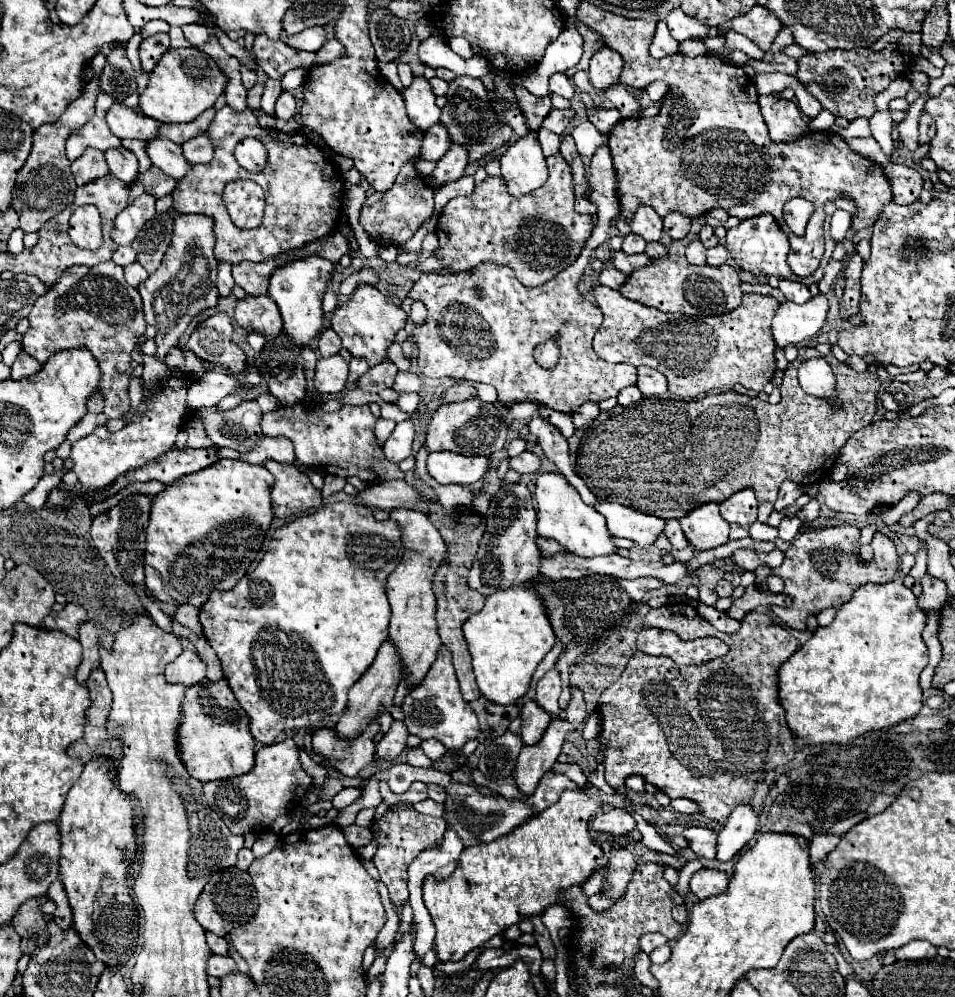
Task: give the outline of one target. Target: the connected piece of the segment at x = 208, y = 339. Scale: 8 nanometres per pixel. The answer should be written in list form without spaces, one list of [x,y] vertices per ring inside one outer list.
[[[216,312],[200,322],[188,338],[188,348],[198,358],[220,364],[232,372],[240,372],[244,368],[246,356],[232,342],[232,320],[226,312]]]

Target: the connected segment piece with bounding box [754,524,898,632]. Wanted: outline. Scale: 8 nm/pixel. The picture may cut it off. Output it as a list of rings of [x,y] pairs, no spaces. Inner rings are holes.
[[[850,524],[840,526],[826,526],[826,528],[808,528],[804,534],[792,540],[790,548],[784,552],[786,558],[778,568],[760,566],[754,570],[756,574],[756,586],[764,592],[768,592],[768,576],[780,576],[784,580],[784,594],[794,600],[790,608],[772,606],[774,616],[792,630],[804,630],[808,616],[818,616],[826,608],[838,608],[844,602],[850,600],[850,594],[868,582],[874,584],[886,584],[896,578],[898,572],[898,554],[894,548],[894,542],[882,534],[876,532],[872,538],[872,550],[874,558],[870,562],[864,562],[858,554],[860,546],[860,530]]]

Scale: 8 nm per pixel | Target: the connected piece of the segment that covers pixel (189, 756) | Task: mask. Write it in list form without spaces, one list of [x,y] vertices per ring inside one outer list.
[[[206,678],[202,684],[186,688],[182,710],[184,720],[178,730],[178,740],[182,760],[190,776],[200,782],[210,782],[220,778],[234,778],[252,770],[256,742],[250,736],[250,716],[246,716],[224,678],[218,682]]]

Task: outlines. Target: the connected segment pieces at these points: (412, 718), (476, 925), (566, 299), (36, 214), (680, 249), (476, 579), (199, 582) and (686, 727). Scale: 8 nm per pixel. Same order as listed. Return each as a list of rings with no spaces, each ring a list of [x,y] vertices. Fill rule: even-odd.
[[[444,645],[438,651],[436,660],[432,664],[430,672],[426,674],[426,678],[422,680],[422,684],[418,688],[414,688],[414,692],[410,692],[404,698],[402,710],[404,710],[404,724],[406,724],[410,734],[414,734],[422,740],[436,738],[446,748],[458,750],[468,740],[474,740],[480,732],[474,712],[470,710],[470,706],[464,702],[462,694],[460,694],[460,686],[458,686],[458,680],[456,680],[452,655]]]
[[[564,790],[560,800],[546,808],[544,812],[528,818],[524,824],[514,828],[488,844],[470,846],[462,852],[458,868],[446,880],[436,880],[428,876],[424,880],[424,904],[436,926],[434,948],[440,962],[462,960],[470,950],[482,946],[492,936],[502,934],[508,926],[518,924],[520,920],[542,914],[544,908],[560,900],[560,890],[584,882],[592,872],[606,866],[606,856],[600,844],[590,834],[590,818],[600,808],[600,796],[584,790]]]
[[[608,144],[598,148],[596,154],[592,156],[592,164],[588,170],[588,184],[590,184],[590,200],[598,204],[596,226],[592,234],[588,236],[576,262],[564,272],[560,272],[554,280],[536,288],[526,288],[518,282],[518,278],[514,276],[514,270],[510,270],[508,266],[482,262],[476,268],[466,270],[466,272],[428,272],[428,274],[422,274],[420,280],[412,284],[412,288],[408,290],[408,298],[422,300],[424,306],[428,308],[426,322],[414,326],[414,332],[412,332],[414,344],[418,350],[418,358],[416,358],[418,368],[424,376],[430,376],[430,378],[450,376],[450,378],[466,378],[466,380],[484,382],[496,388],[498,402],[504,406],[512,406],[516,402],[538,402],[542,406],[548,406],[564,414],[574,414],[586,400],[600,402],[610,396],[618,396],[622,388],[636,384],[638,380],[636,366],[604,362],[592,350],[594,332],[600,328],[600,308],[590,304],[578,292],[578,282],[590,264],[594,248],[608,240],[610,222],[620,214],[616,172],[612,166]],[[546,340],[554,340],[556,346],[560,348],[559,362],[550,370],[542,368],[534,360],[534,348]]]
[[[94,76],[82,90],[82,94],[66,108],[66,112],[60,116],[54,124],[44,124],[32,134],[32,152],[26,160],[26,164],[20,168],[16,186],[12,192],[12,208],[20,216],[20,228],[24,232],[38,232],[46,220],[58,216],[58,212],[66,210],[74,202],[74,176],[70,172],[70,160],[66,156],[66,140],[72,132],[80,130],[92,116],[94,116],[94,104],[96,96],[100,94],[100,76]]]
[[[687,235],[681,240],[672,240],[668,248],[666,258],[654,258],[644,268],[632,272],[626,280],[626,284],[620,288],[620,292],[634,302],[654,306],[662,312],[680,312],[688,316],[716,316],[732,312],[742,304],[742,298],[746,296],[742,292],[744,280],[740,278],[740,272],[728,264],[722,266],[692,266],[686,262],[685,247],[694,238],[699,236]]]
[[[524,484],[502,486],[488,508],[486,514],[486,532],[480,540],[476,560],[468,574],[470,588],[478,590],[484,596],[508,590],[510,586],[524,584],[538,578],[542,550],[536,544],[536,510],[532,506],[532,494]]]
[[[218,460],[218,464],[210,466],[210,468],[204,468],[202,472],[194,472],[190,476],[180,476],[178,480],[174,480],[174,484],[166,486],[160,494],[154,496],[152,500],[152,510],[150,510],[150,524],[146,528],[146,554],[144,554],[144,564],[146,566],[152,566],[158,574],[160,574],[160,580],[162,580],[162,592],[154,592],[154,596],[158,600],[164,600],[164,602],[172,602],[176,606],[180,604],[194,604],[194,606],[202,606],[206,600],[208,600],[208,594],[212,590],[230,590],[236,586],[236,582],[250,570],[250,564],[254,562],[254,554],[262,548],[262,540],[264,540],[264,534],[274,518],[274,512],[272,512],[272,504],[270,504],[270,490],[274,486],[274,476],[264,468],[264,466],[254,466],[254,464],[248,464],[244,460]]]
[[[684,602],[650,608],[644,618],[644,628],[646,626],[670,628],[682,640],[716,636],[724,640],[730,650],[726,656],[698,666],[676,666],[666,656],[646,656],[636,650],[616,684],[600,694],[598,712],[602,722],[598,736],[586,740],[588,754],[594,758],[598,754],[604,756],[602,766],[612,788],[620,790],[628,776],[640,774],[670,798],[696,800],[702,814],[720,824],[726,822],[738,804],[762,808],[766,798],[766,772],[784,766],[794,758],[794,734],[786,724],[786,710],[778,700],[778,670],[798,648],[798,640],[772,616],[762,612],[746,614],[736,634],[724,634],[698,616],[694,606]]]

